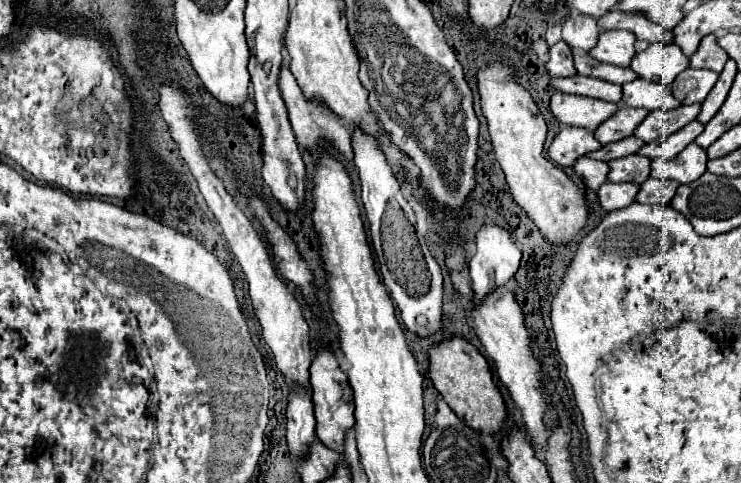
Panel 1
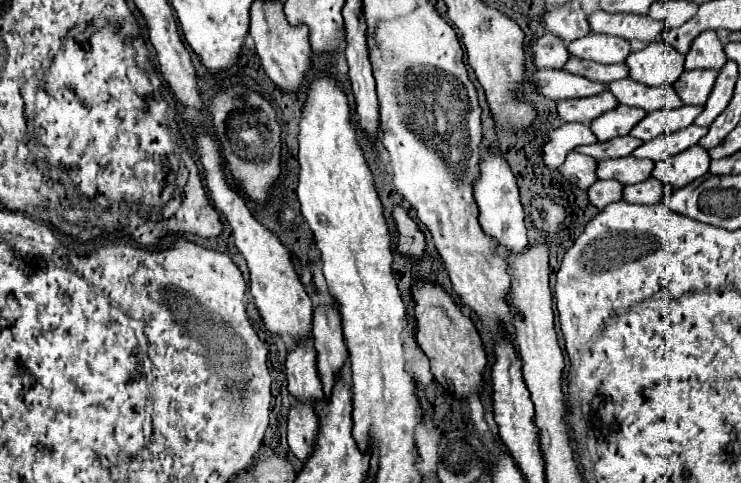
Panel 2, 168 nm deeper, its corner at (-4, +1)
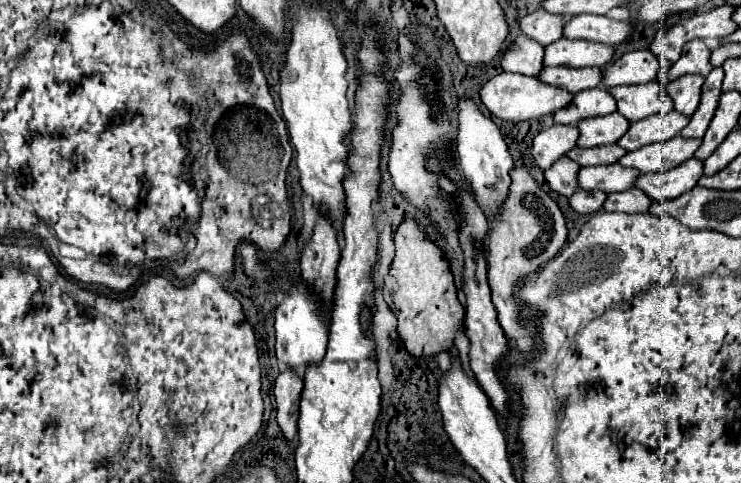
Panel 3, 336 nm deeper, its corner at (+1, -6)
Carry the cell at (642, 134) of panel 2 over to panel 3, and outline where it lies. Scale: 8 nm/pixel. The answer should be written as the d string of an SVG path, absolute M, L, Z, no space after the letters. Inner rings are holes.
M671 111L667 115L653 115L641 121L635 121L629 131L619 139L619 145L627 151L635 151L643 145L667 141L681 133L681 129L689 123L689 117L677 111Z

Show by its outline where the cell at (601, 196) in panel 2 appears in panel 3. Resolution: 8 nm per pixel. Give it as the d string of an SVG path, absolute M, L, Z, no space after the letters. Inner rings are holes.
M577 189L573 193L573 197L569 197L571 207L577 213L583 213L583 215L591 215L591 213L601 211L605 201L607 201L607 193L603 193L603 191L583 191L583 189Z

